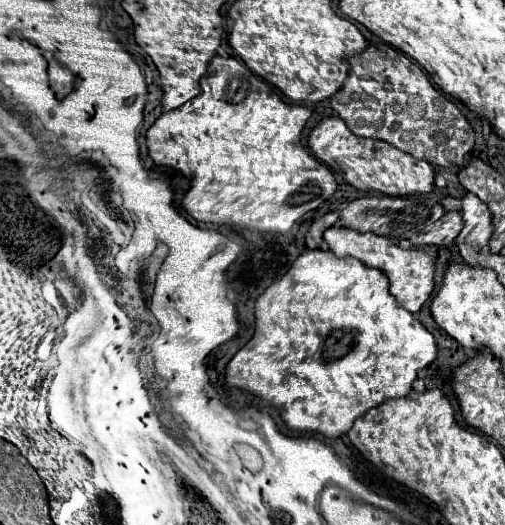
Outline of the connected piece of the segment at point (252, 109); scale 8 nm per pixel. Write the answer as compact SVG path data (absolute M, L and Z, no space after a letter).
M215 56L207 74L201 78L201 94L171 112L163 112L147 130L147 148L155 164L175 168L191 180L191 188L183 198L183 208L195 220L269 234L287 234L303 214L317 210L337 190L331 170L299 144L301 130L309 116L309 108L287 104L269 82L255 76L239 60Z

